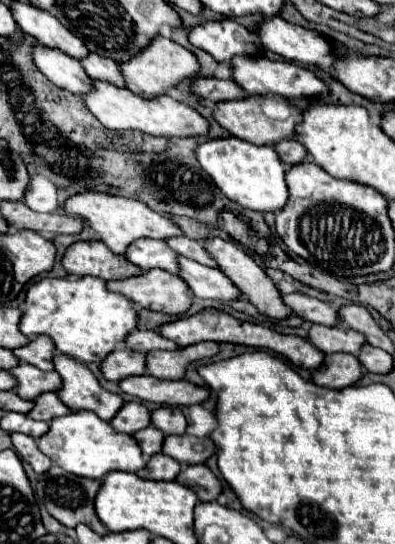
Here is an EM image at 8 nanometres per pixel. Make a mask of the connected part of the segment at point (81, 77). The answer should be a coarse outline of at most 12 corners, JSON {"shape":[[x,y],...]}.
{"shape":[[37,47],[33,59],[51,83],[83,97],[93,79],[57,49]]}

